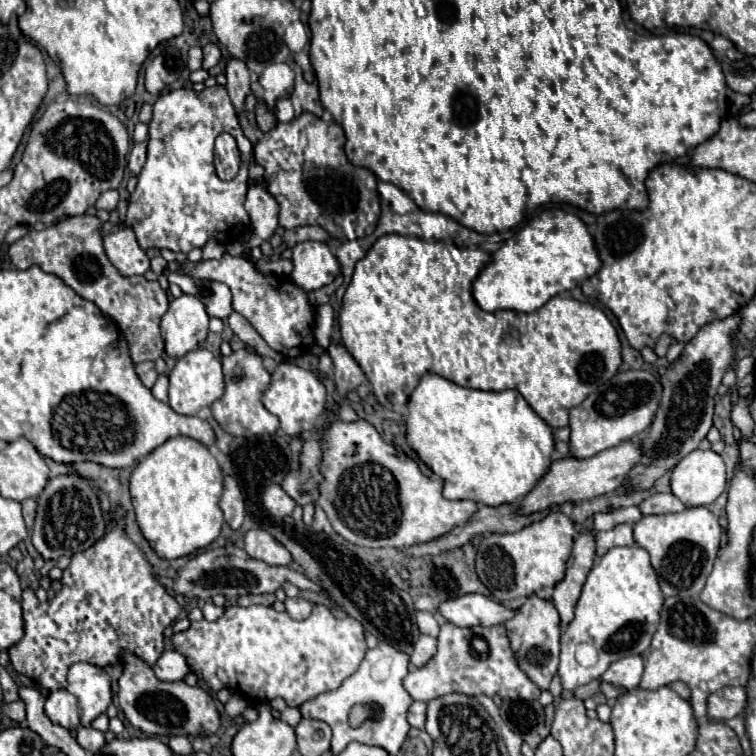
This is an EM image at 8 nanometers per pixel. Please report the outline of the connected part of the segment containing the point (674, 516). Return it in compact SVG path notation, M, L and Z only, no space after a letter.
M686 507L682 513L644 515L634 525L634 541L650 553L652 567L658 575L664 597L700 595L706 577L714 567L714 559L720 547L720 537L722 537L722 527L718 523L718 517L706 507Z

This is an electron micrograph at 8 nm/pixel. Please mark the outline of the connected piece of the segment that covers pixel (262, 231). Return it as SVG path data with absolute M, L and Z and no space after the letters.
M252 165L250 167L250 179L254 179L256 185L248 189L244 207L246 207L246 211L250 215L250 223L252 223L254 234L246 244L237 242L228 245L226 253L232 256L244 257L255 263L257 260L250 255L250 250L262 245L264 241L268 241L272 237L274 229L278 227L278 203L266 191L262 167Z

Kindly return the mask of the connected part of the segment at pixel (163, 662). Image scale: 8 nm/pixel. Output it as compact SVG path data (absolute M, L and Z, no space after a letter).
M164 651L154 665L154 673L160 681L180 681L190 673L190 667L178 651Z

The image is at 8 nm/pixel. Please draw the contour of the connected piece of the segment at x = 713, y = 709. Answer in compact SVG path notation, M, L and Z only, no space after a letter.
M724 687L708 695L708 717L716 721L732 719L742 713L746 705L744 687Z

